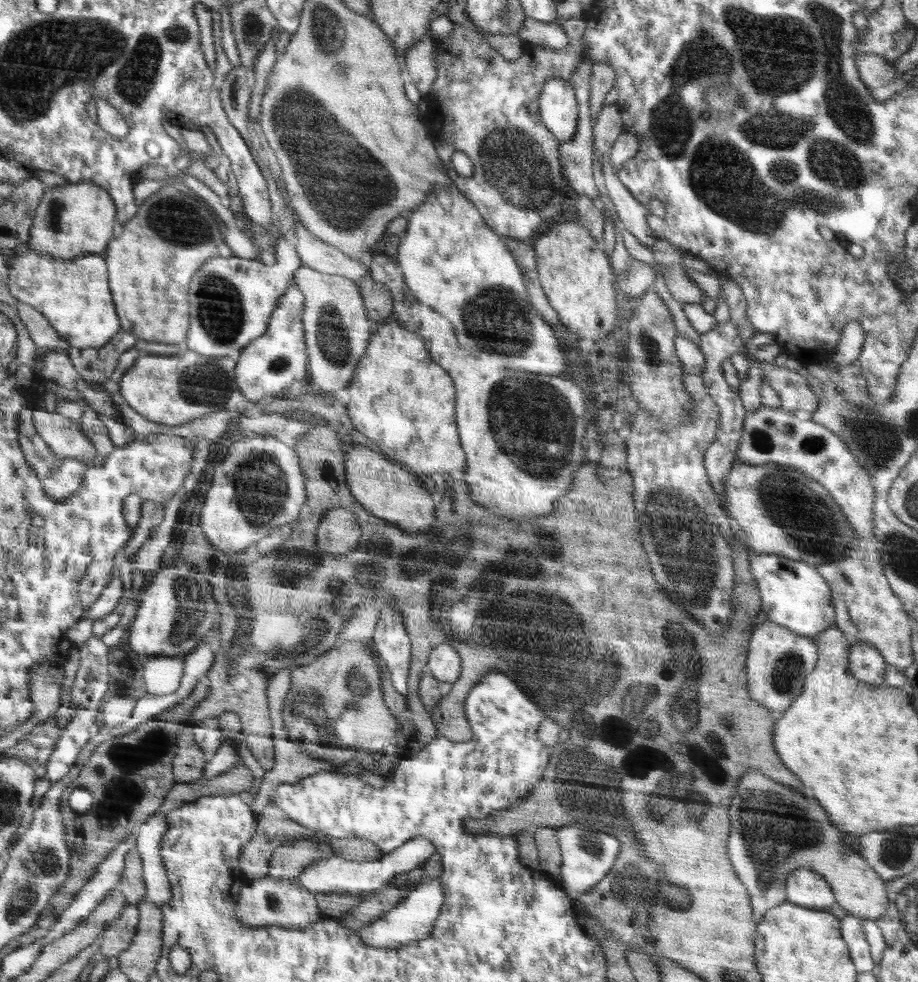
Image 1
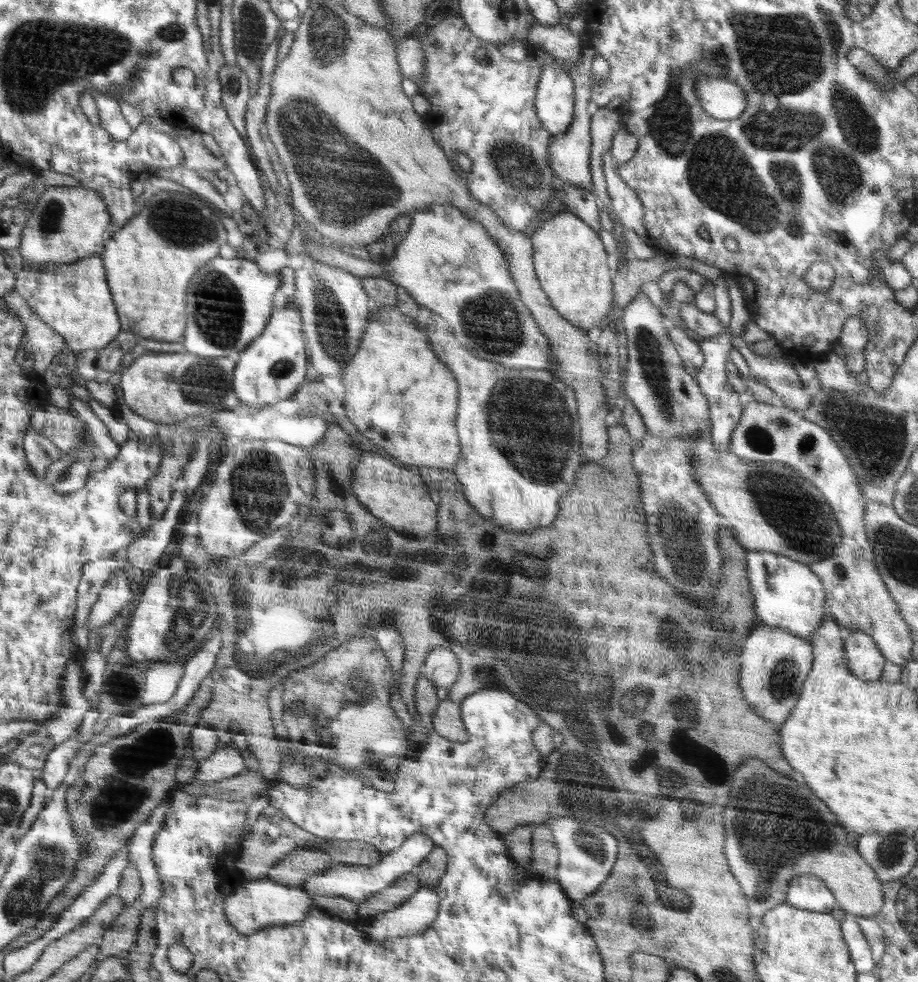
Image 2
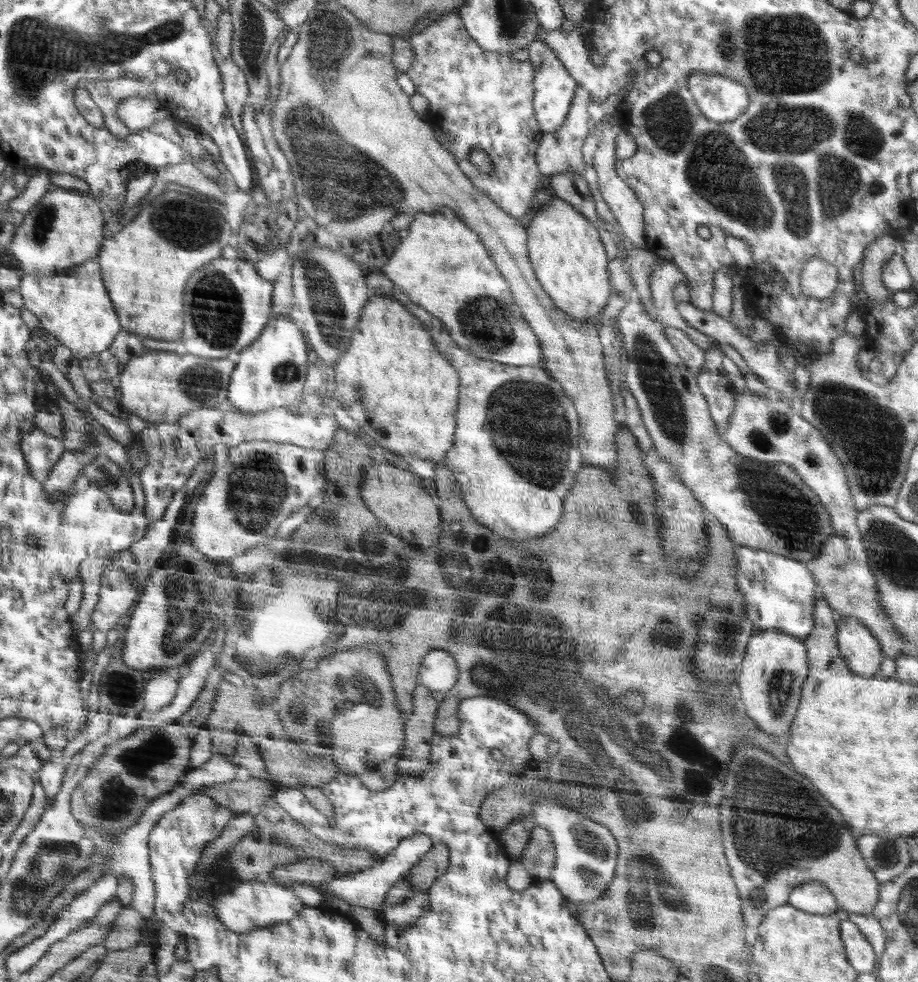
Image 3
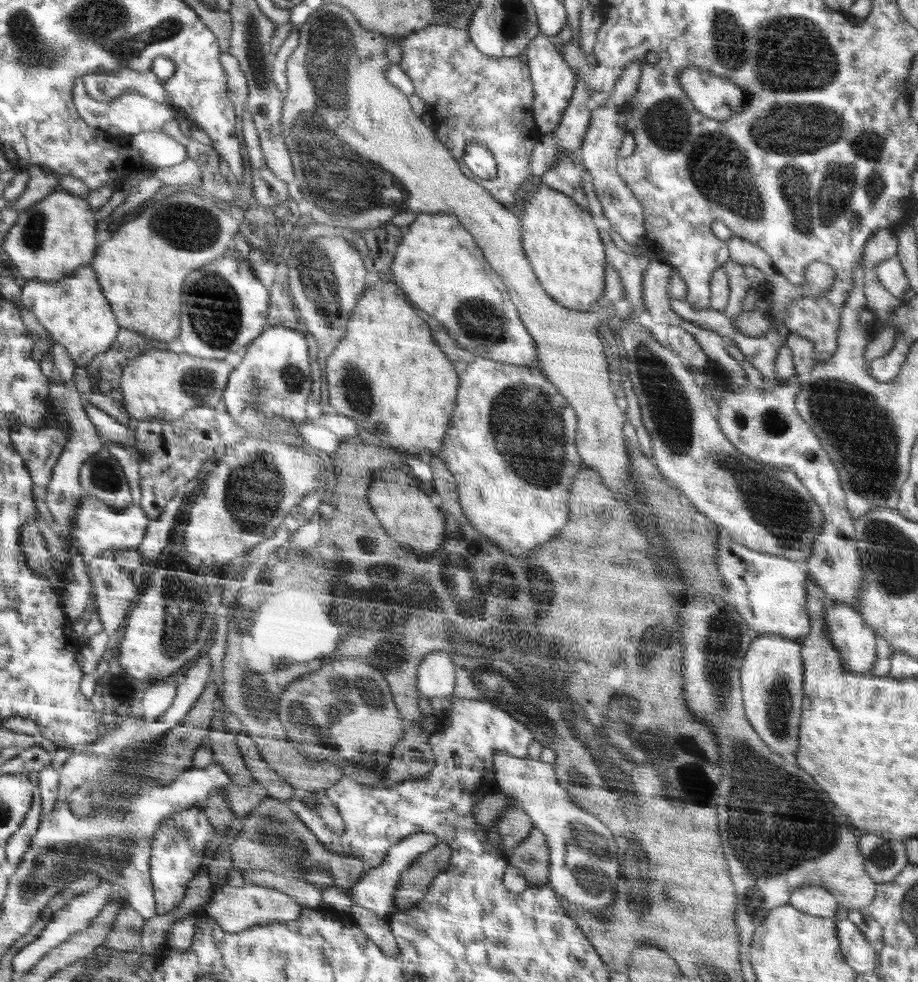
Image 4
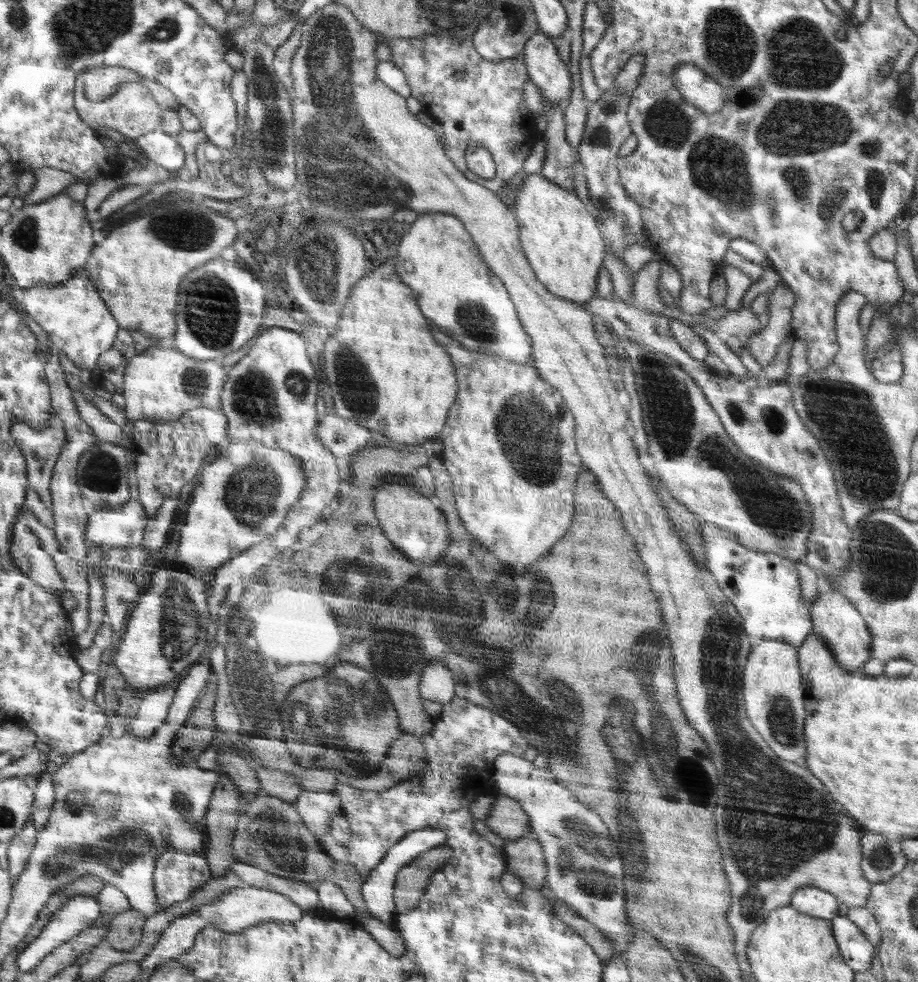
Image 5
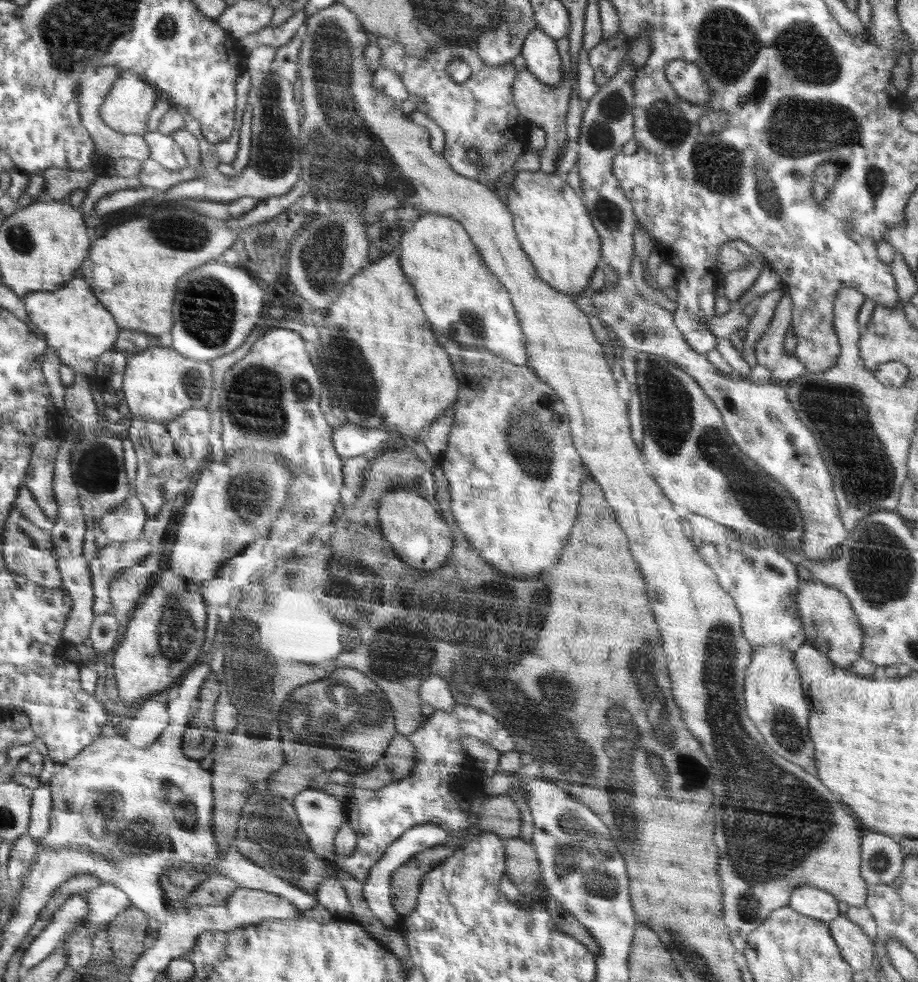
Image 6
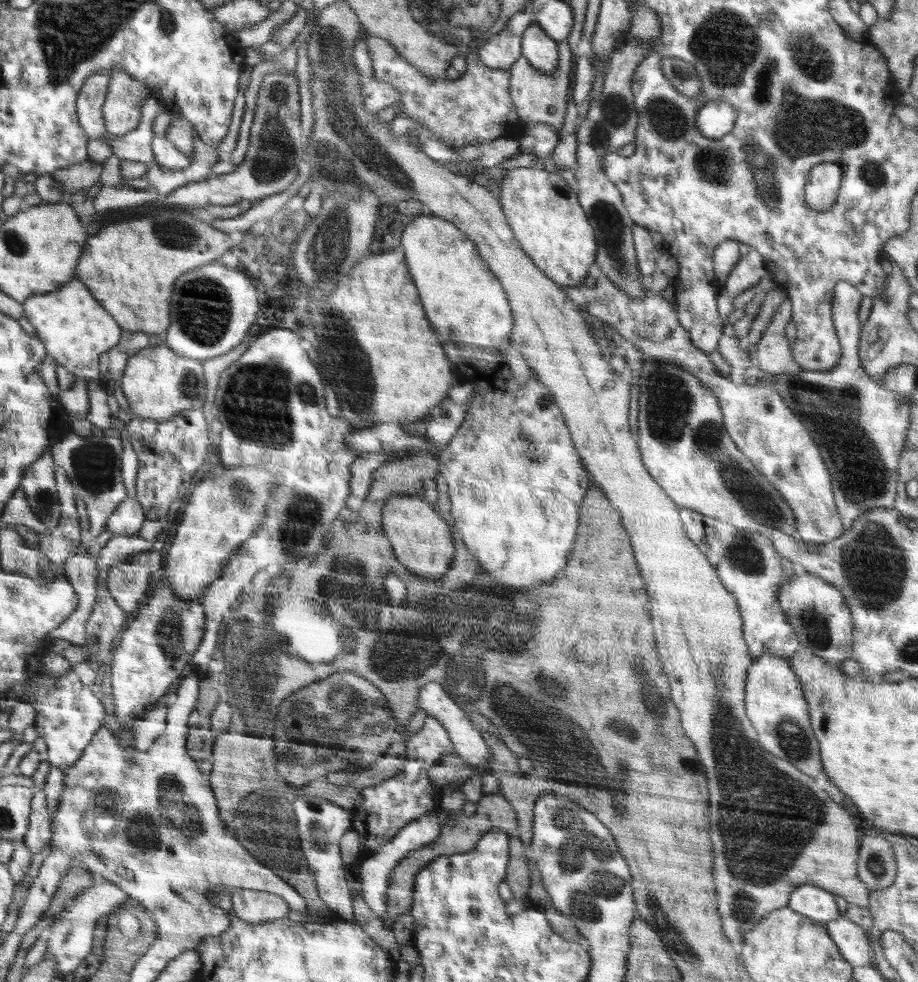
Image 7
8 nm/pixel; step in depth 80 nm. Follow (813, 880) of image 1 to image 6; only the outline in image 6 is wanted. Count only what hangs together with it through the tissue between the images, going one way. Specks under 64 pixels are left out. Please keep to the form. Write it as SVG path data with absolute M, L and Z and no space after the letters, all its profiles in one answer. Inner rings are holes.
M812 885L796 888L787 906L803 916L819 921L829 922L841 916L835 896Z

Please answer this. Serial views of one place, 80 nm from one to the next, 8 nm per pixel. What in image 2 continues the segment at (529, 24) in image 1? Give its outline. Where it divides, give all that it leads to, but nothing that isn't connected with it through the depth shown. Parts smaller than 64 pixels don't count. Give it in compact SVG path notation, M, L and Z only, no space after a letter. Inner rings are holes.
M560 23L554 26L532 24L526 42L530 46L536 44L555 58L562 59L569 68L581 63L585 47L580 44L578 36Z

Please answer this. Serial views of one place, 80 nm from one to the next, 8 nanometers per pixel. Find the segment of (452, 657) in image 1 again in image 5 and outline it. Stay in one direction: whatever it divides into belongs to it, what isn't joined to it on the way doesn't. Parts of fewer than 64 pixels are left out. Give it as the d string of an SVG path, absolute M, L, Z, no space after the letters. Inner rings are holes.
M433 660L421 674L419 693L430 702L446 704L455 695L455 682L444 661Z

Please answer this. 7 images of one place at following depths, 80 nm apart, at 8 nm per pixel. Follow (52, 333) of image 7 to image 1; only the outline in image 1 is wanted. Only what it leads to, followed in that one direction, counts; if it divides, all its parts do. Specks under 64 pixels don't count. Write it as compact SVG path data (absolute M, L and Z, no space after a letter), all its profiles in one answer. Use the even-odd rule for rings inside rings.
M22 246L8 267L10 294L19 302L31 304L41 312L70 347L102 347L120 330L102 254L61 259L39 255Z

